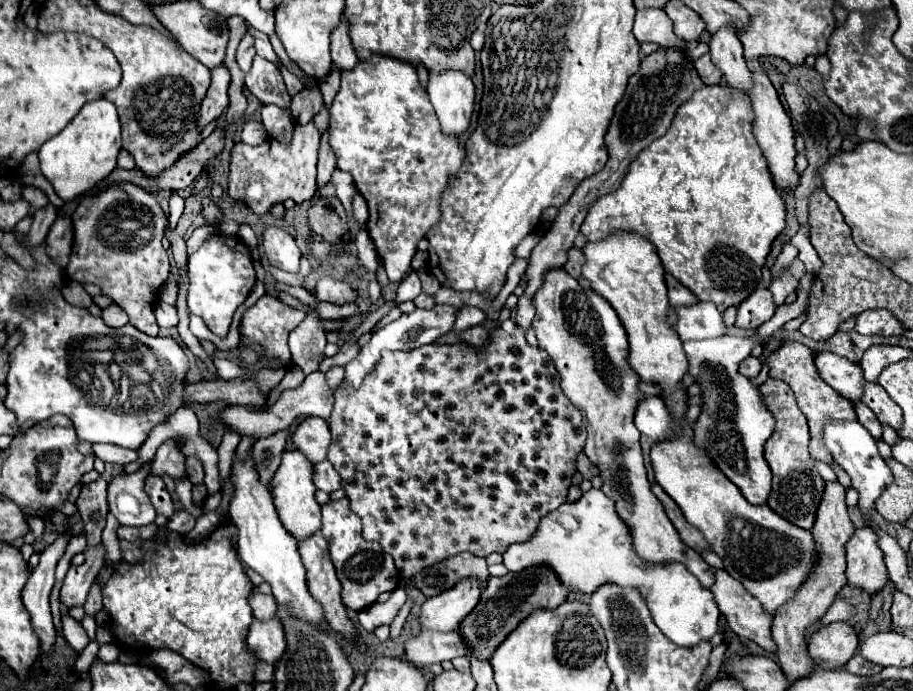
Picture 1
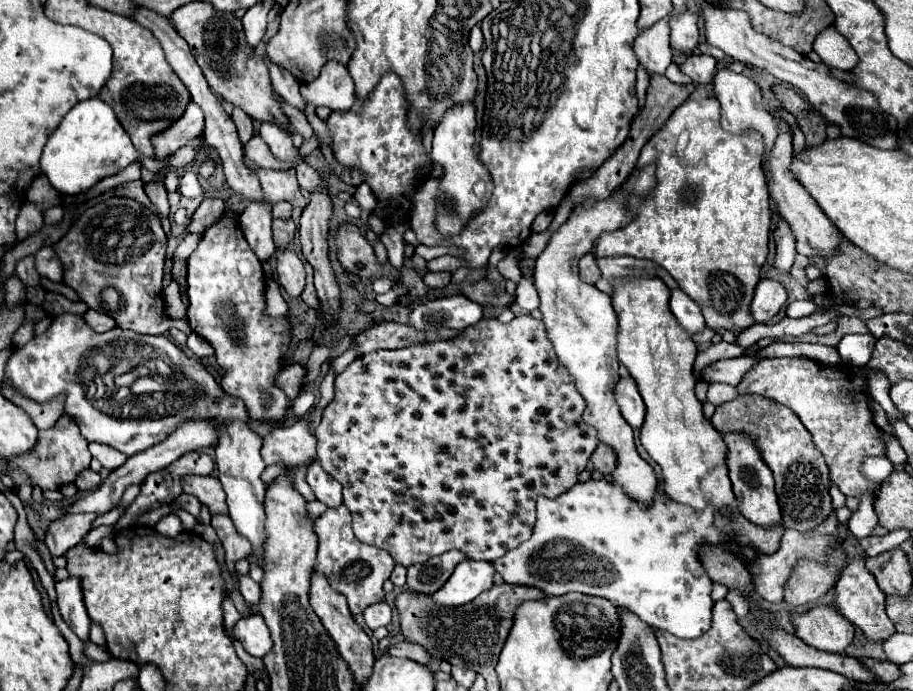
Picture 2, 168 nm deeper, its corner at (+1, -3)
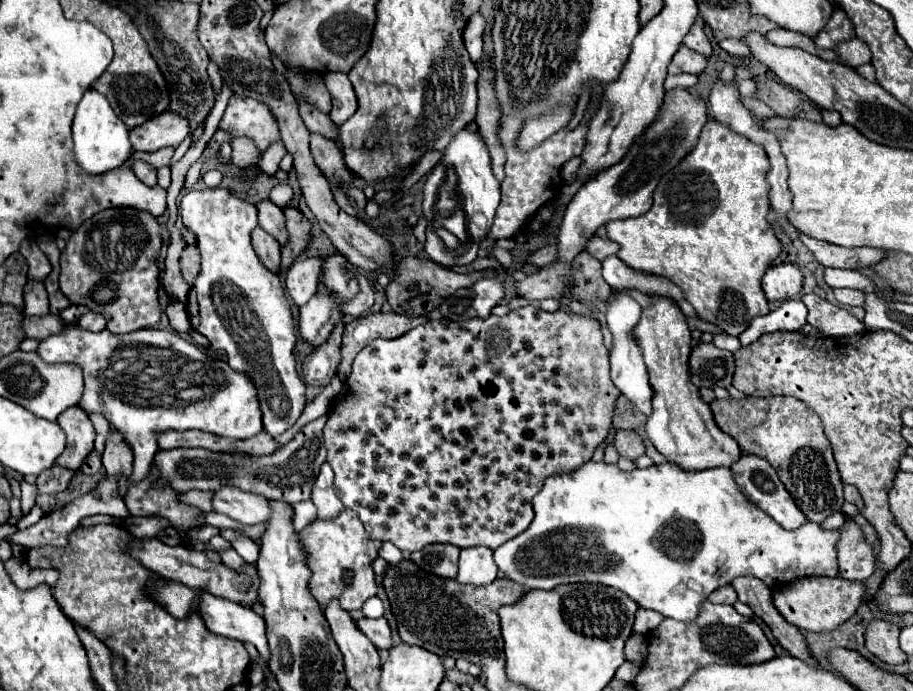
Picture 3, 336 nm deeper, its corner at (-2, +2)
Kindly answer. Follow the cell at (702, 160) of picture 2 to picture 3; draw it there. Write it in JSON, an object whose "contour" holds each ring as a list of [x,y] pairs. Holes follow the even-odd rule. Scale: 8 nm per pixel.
{"contour":[[[709,118],[701,132],[699,144],[661,178],[655,190],[653,208],[641,218],[609,222],[607,238],[621,246],[617,256],[631,268],[667,276],[675,282],[685,292],[687,302],[691,302],[701,320],[719,326],[731,336],[739,336],[755,316],[769,312],[761,290],[761,278],[781,252],[781,244],[767,222],[767,172],[769,158],[761,146]]]}

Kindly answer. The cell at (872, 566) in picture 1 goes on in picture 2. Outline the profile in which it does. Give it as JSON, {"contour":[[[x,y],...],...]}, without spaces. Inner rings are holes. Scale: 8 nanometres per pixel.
{"contour":[[[854,559],[842,573],[836,583],[836,607],[838,611],[856,627],[860,627],[870,641],[886,641],[896,633],[894,623],[888,619],[884,611],[884,593],[878,589],[874,575],[870,575],[864,567],[864,559]]]}

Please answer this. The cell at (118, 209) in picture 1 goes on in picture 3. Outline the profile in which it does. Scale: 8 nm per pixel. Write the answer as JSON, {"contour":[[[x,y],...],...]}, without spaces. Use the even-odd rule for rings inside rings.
{"contour":[[[109,208],[83,222],[69,238],[61,252],[61,290],[73,304],[83,304],[111,316],[107,328],[111,332],[129,332],[155,326],[161,320],[163,306],[159,302],[159,268],[161,224],[155,216],[137,208]],[[103,288],[115,288],[111,302],[97,302],[93,294]]]}

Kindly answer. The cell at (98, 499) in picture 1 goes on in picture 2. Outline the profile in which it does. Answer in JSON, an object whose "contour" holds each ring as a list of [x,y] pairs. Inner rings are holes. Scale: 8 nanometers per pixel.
{"contour":[[[86,469],[86,471],[82,471],[78,477],[76,477],[76,487],[80,489],[80,491],[94,491],[98,485],[100,485],[100,475],[98,473],[94,473],[92,469]]]}

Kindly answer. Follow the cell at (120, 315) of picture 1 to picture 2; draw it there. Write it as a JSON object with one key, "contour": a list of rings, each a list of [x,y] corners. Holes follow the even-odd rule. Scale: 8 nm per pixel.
{"contour":[[[88,309],[88,311],[84,313],[84,321],[86,321],[94,331],[98,331],[98,333],[106,333],[106,331],[110,331],[110,329],[116,327],[116,325],[114,325],[114,319],[112,319],[110,315],[106,315],[106,313],[102,313],[102,311],[94,311],[94,309]]]}

